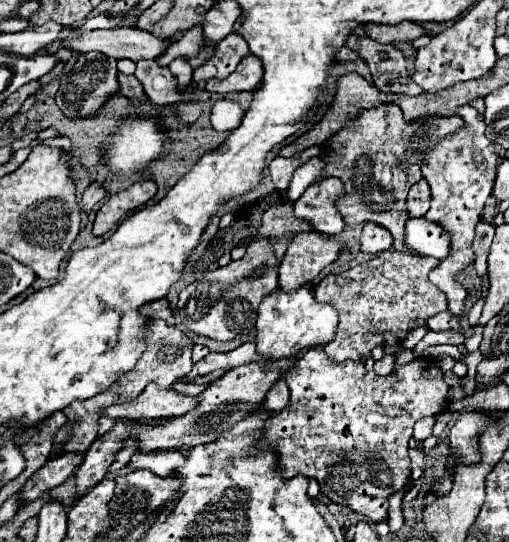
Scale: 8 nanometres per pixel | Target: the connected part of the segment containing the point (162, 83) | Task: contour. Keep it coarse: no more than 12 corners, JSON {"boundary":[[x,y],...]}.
{"boundary":[[139,61],[135,77],[147,99],[181,99],[177,79],[157,61]]}

